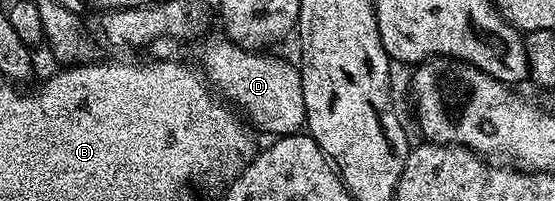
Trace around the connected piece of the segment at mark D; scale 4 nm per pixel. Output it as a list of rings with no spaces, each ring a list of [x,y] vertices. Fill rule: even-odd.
[[[222,40],[206,48],[201,68],[210,87],[244,113],[254,129],[275,138],[296,135],[305,123],[301,71],[294,63],[265,55]]]

